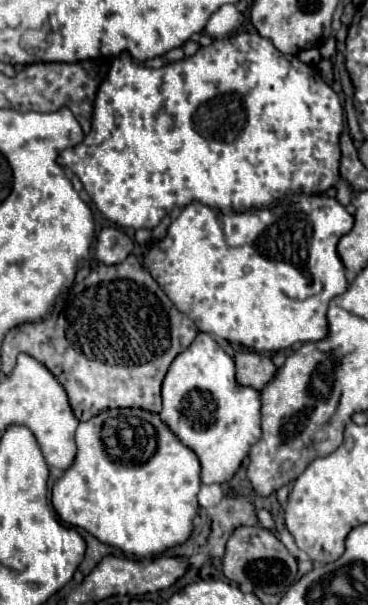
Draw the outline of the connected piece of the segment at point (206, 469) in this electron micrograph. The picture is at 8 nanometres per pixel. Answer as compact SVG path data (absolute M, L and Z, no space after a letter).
M197 334L193 344L169 366L161 386L161 396L163 410L159 416L173 434L197 454L201 462L201 482L229 482L239 470L251 444L261 436L259 390L239 386L235 380L233 358L227 356L209 334Z

